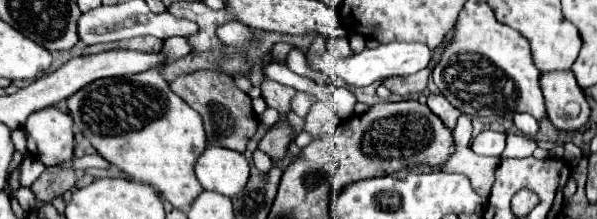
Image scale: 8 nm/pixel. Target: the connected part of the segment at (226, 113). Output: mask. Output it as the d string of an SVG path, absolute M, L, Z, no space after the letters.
M198 70L170 82L170 90L202 116L208 144L232 148L238 152L246 150L248 140L254 136L258 128L258 118L252 110L250 96L236 88L234 78L218 76L218 72L214 70Z

